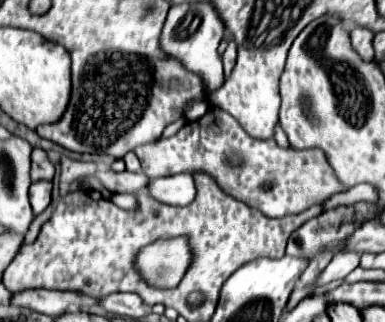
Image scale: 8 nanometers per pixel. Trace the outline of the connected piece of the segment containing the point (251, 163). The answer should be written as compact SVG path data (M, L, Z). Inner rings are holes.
M212 107L202 119L188 121L176 135L144 143L136 147L134 153L138 155L142 169L150 179L206 171L216 175L218 185L228 195L246 203L248 207L262 211L266 217L302 213L312 205L320 205L330 195L344 191L344 187L338 187L338 179L334 179L334 171L330 171L322 151L280 149L274 139L252 139L232 115L218 111L218 107ZM232 157L238 157L240 163L232 165Z

